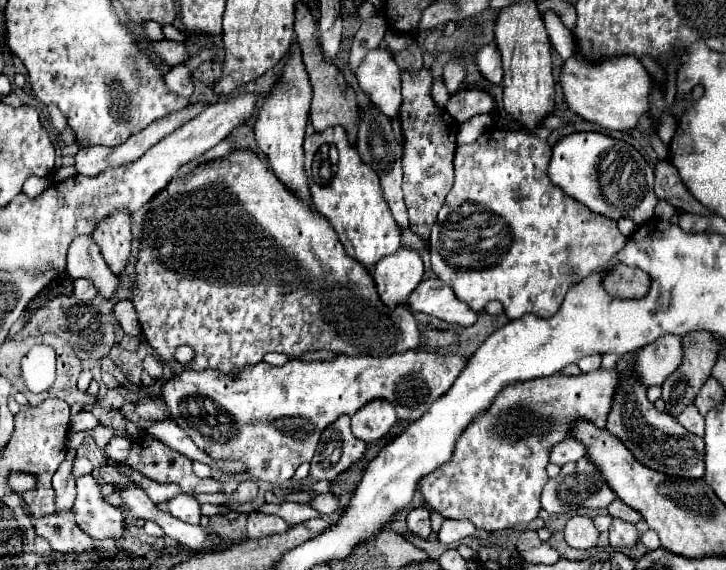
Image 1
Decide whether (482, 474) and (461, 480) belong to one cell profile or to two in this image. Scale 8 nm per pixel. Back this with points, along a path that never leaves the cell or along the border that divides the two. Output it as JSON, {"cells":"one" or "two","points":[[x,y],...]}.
{"cells":"one","points":[[474,483]]}

